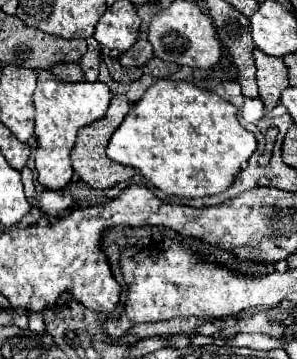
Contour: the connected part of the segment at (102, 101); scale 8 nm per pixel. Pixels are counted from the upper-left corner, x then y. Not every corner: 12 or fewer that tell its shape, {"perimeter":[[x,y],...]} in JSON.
{"perimeter":[[103,82],[35,92],[37,180],[63,190],[77,130],[103,118]]}

